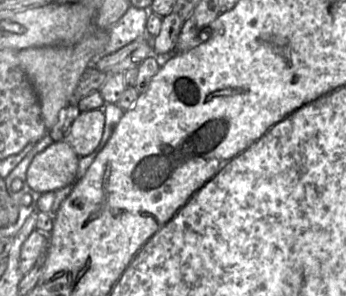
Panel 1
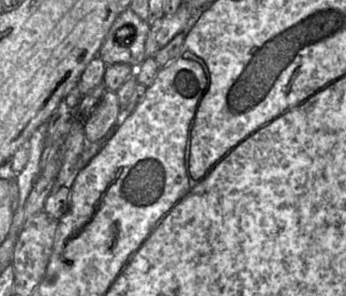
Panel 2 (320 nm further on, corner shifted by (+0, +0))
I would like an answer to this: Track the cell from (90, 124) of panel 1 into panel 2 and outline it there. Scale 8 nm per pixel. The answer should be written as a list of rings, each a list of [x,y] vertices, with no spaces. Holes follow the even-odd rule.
[[[106,90],[97,107],[84,122],[88,143],[96,143],[112,133],[121,119],[121,110],[115,92]]]

